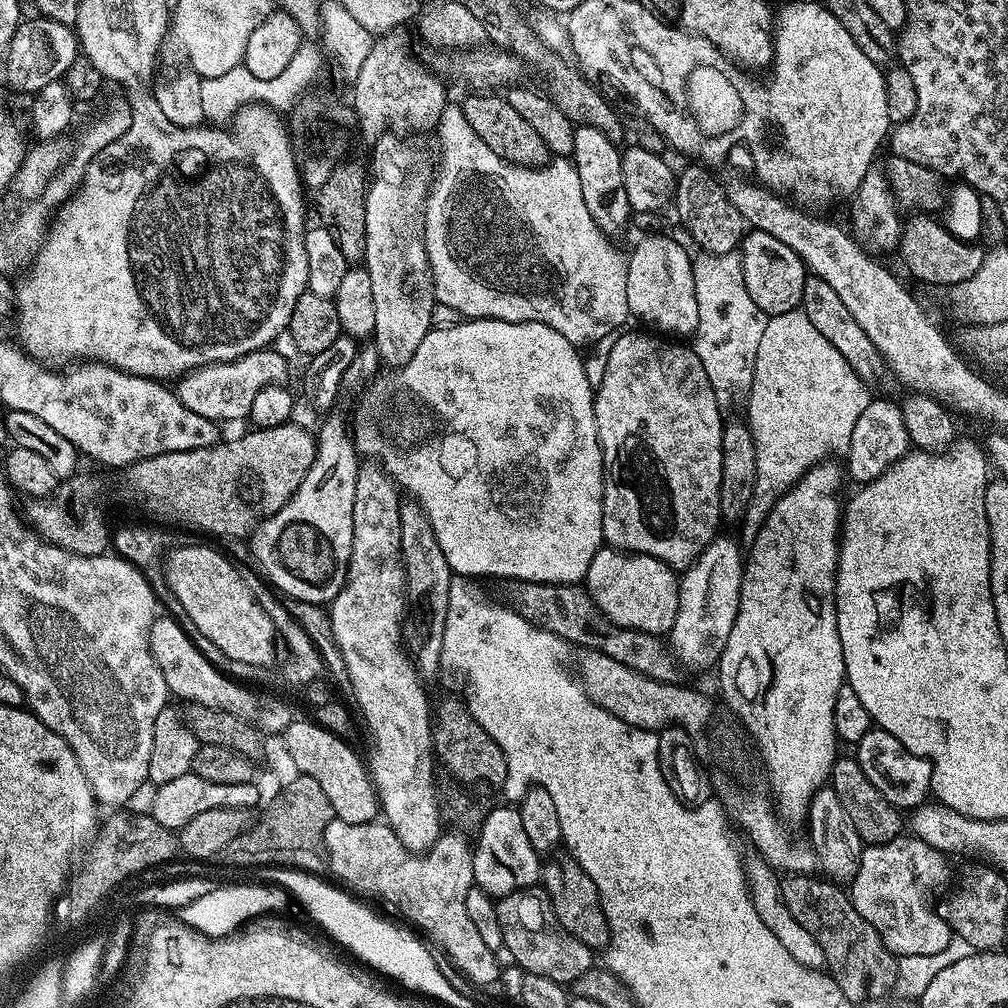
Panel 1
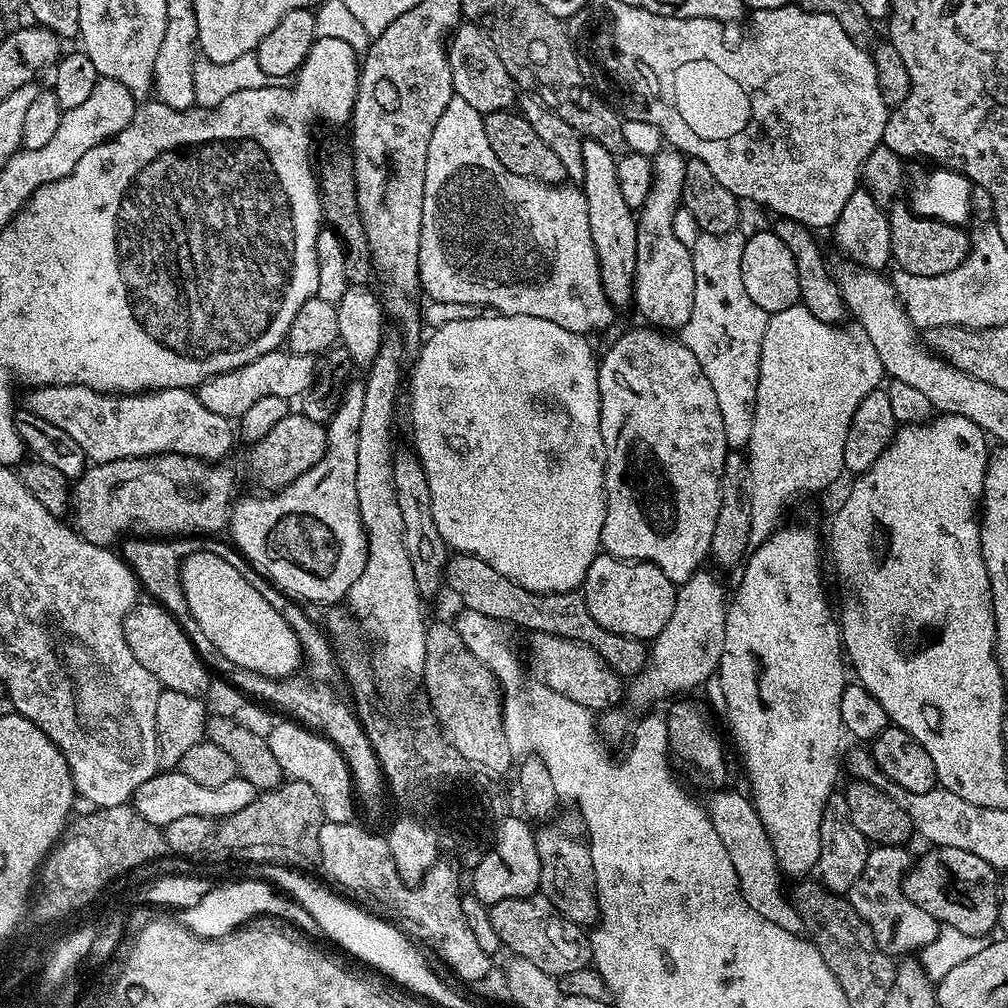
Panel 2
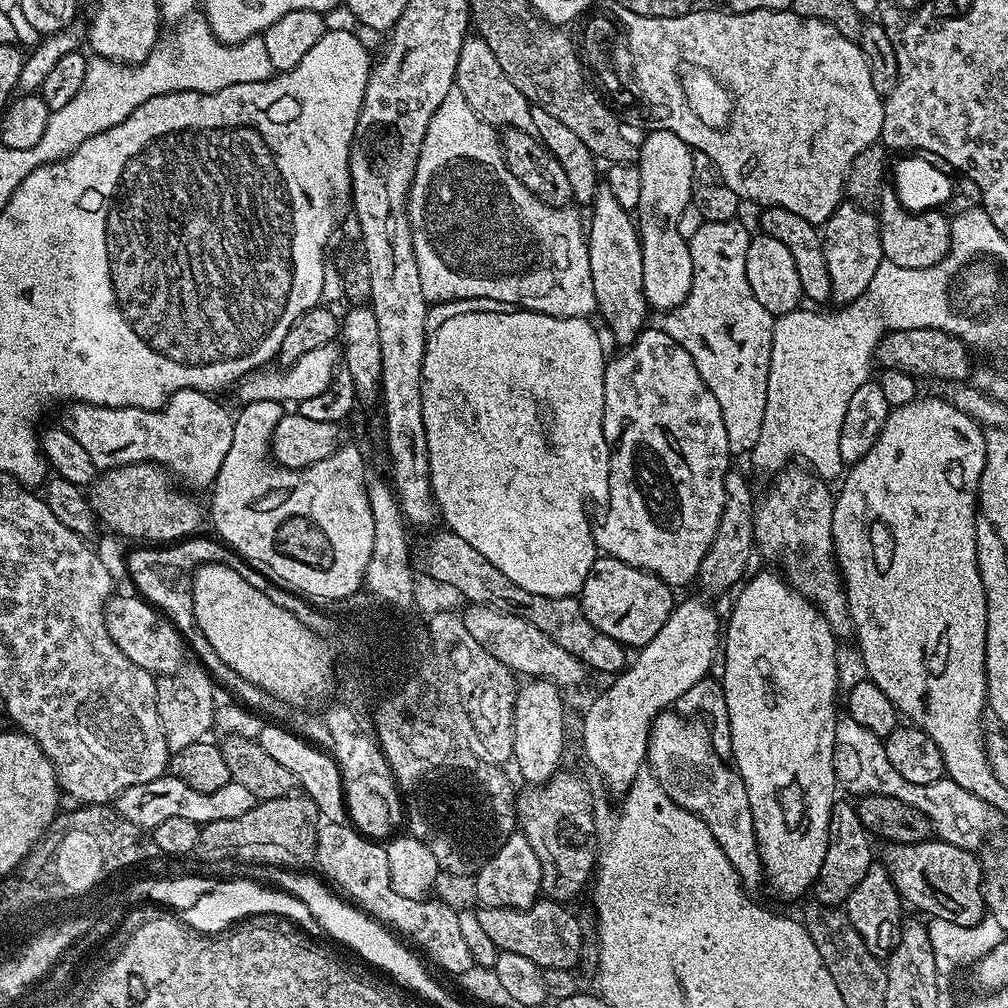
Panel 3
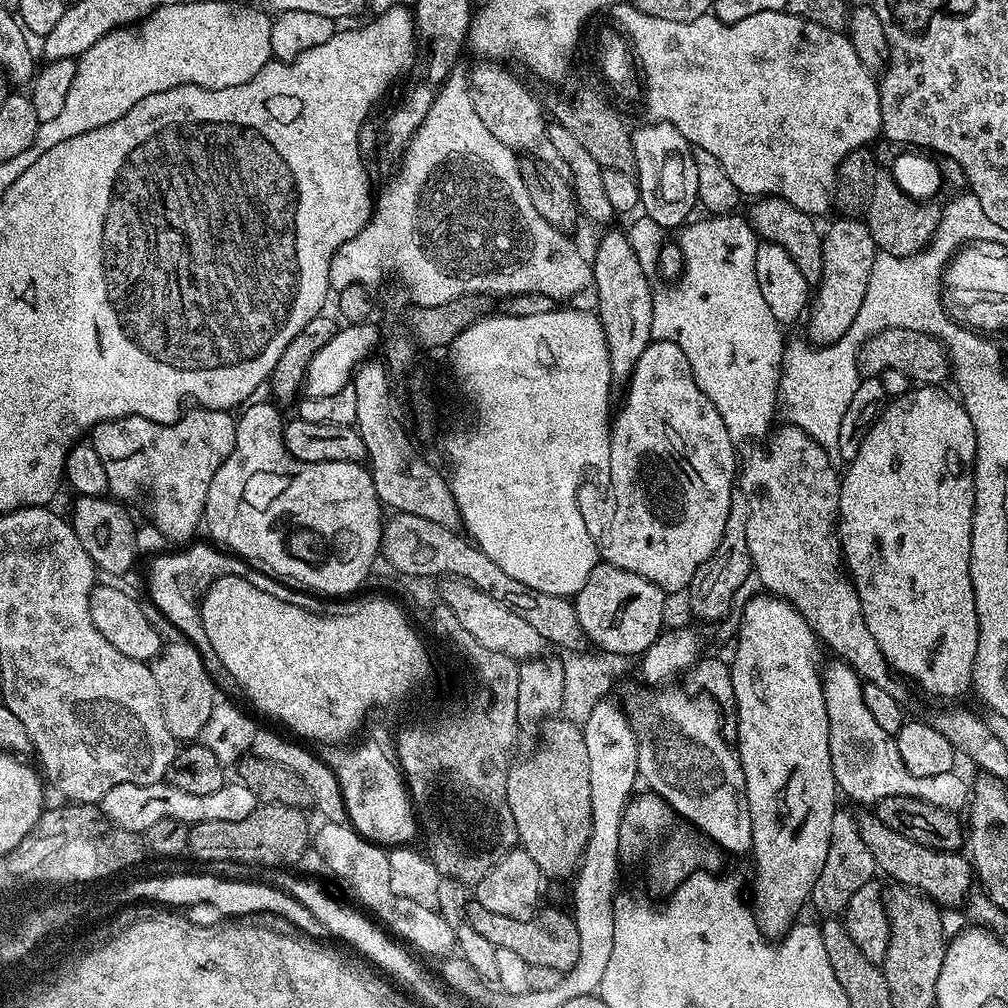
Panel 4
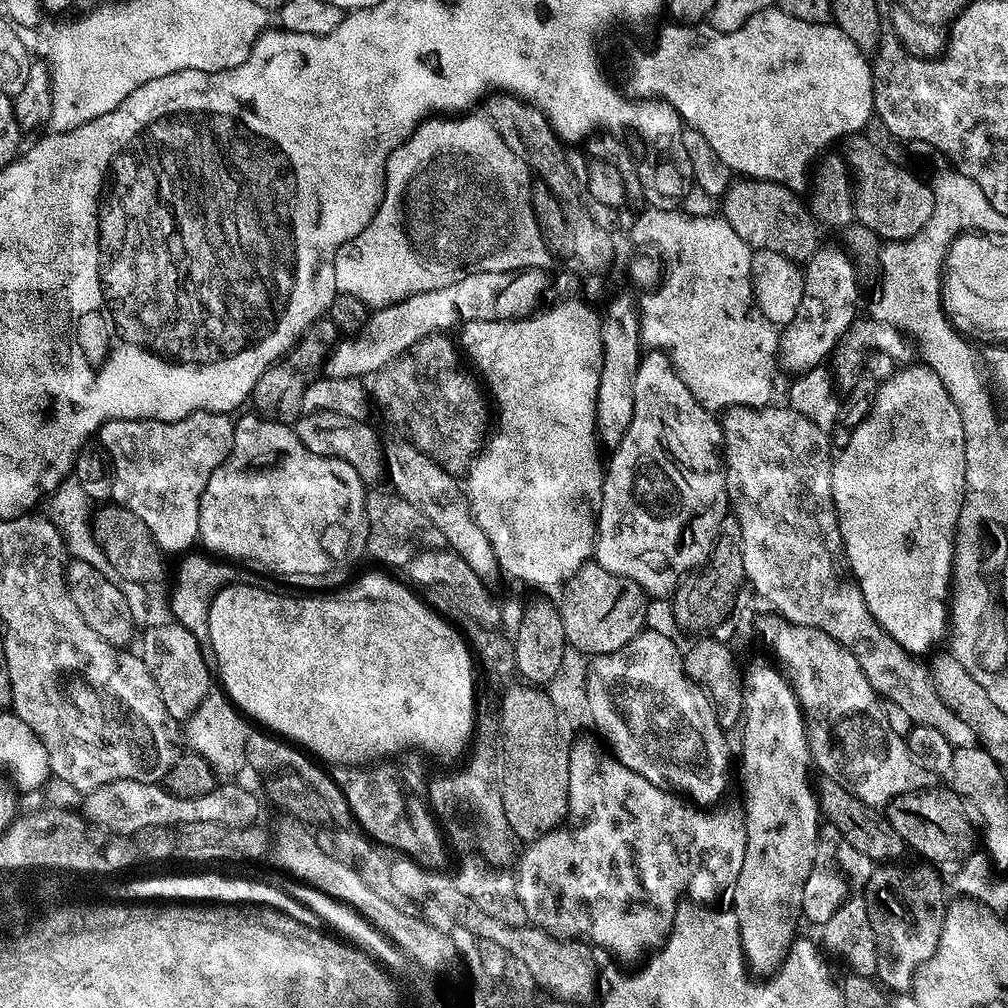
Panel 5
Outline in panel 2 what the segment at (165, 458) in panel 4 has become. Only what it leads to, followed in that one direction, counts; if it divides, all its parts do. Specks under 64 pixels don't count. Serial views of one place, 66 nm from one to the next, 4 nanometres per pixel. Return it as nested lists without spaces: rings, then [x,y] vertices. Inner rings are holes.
[[[46,384],[43,386],[33,387],[29,392],[32,393],[28,396],[26,408],[40,418],[46,419],[46,421],[51,423],[51,425],[58,426],[59,429],[70,434],[71,438],[74,438],[74,441],[76,441],[78,446],[82,447],[85,457],[91,463],[105,464],[106,462],[121,460],[122,458],[154,456],[162,453],[180,453],[183,456],[190,456],[209,462],[218,462],[224,458],[222,456],[226,455],[231,450],[234,438],[236,439],[234,426],[229,420],[229,417],[215,414],[212,410],[207,410],[206,406],[202,405],[199,395],[193,389],[161,388],[157,389],[155,392],[121,394],[95,391],[90,387],[82,387],[81,384]]]

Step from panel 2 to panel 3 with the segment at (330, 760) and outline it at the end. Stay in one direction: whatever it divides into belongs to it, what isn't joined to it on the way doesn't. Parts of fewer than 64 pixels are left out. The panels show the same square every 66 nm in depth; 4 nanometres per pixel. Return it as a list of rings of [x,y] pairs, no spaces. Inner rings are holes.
[[[265,723],[258,741],[262,749],[279,763],[290,770],[303,795],[308,796],[318,806],[321,817],[330,824],[342,824],[348,820],[348,808],[344,805],[342,778],[334,758],[327,756],[321,748],[304,739],[284,724]]]

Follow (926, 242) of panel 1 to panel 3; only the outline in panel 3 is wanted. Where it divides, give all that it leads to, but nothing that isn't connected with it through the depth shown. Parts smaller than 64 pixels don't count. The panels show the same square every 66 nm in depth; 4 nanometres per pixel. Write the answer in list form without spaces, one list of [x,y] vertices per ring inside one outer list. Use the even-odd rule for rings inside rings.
[[[885,187],[880,196],[878,219],[884,259],[910,270],[922,270],[942,262],[952,249],[952,226],[949,217],[940,210],[912,212],[898,198],[895,187]]]

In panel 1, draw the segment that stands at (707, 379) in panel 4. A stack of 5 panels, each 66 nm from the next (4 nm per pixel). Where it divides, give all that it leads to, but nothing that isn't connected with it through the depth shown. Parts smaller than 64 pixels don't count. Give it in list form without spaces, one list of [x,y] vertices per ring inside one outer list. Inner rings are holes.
[[[739,251],[716,254],[700,252],[692,261],[694,294],[698,298],[698,326],[694,333],[694,347],[706,378],[714,390],[721,409],[745,399],[752,391],[754,358],[758,358],[758,341],[766,330],[768,317],[750,298],[742,270]]]

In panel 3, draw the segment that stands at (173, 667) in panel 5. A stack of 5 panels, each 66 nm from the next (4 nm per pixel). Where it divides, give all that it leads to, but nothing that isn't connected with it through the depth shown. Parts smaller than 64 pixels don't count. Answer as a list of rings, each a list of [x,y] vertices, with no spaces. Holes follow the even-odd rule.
[[[181,667],[172,676],[161,676],[156,682],[158,718],[162,722],[162,734],[166,734],[169,753],[186,750],[186,746],[194,746],[194,742],[205,739],[209,735],[207,732],[213,731],[216,722],[218,699],[212,677],[203,667],[188,667]]]

